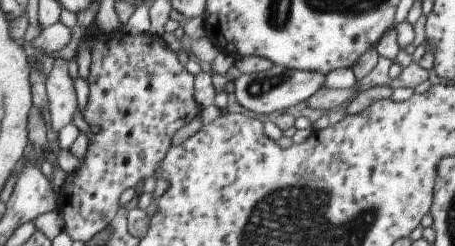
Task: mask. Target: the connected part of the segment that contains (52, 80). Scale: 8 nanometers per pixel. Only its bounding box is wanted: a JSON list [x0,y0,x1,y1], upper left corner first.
[46,58,78,132]

